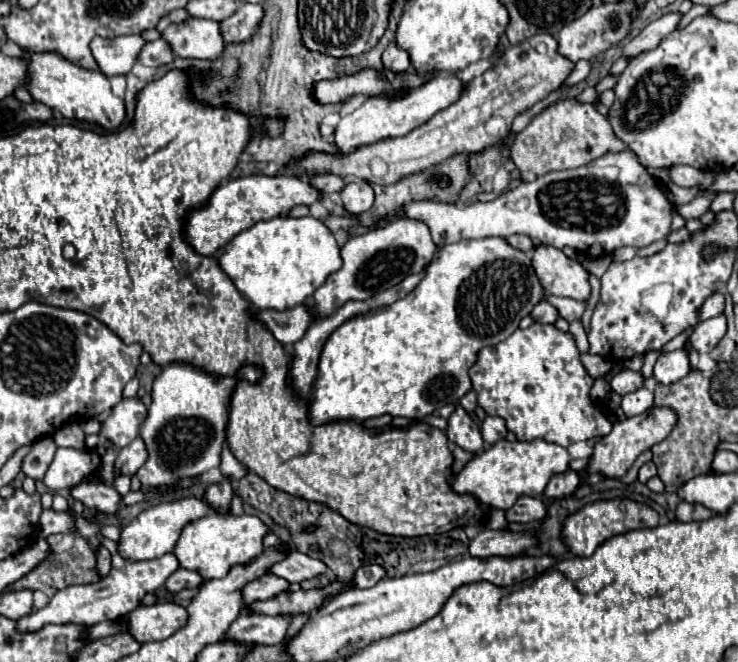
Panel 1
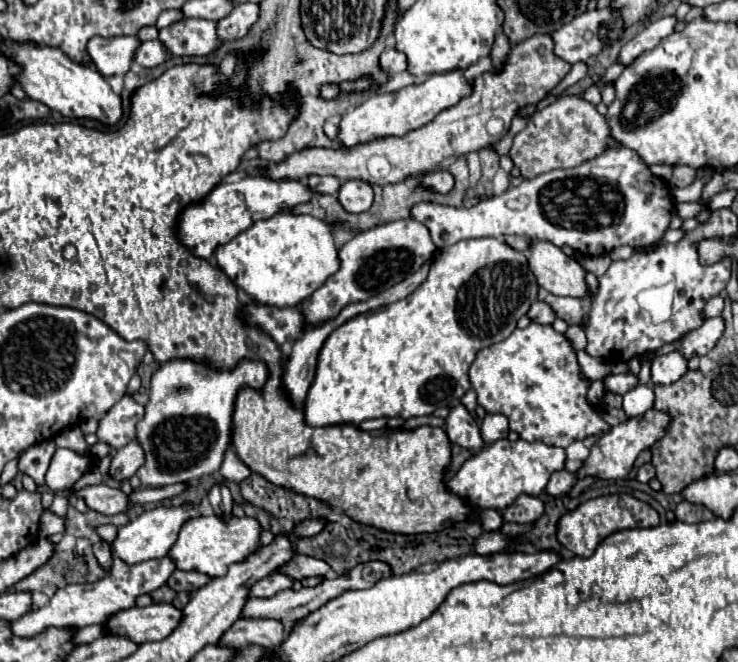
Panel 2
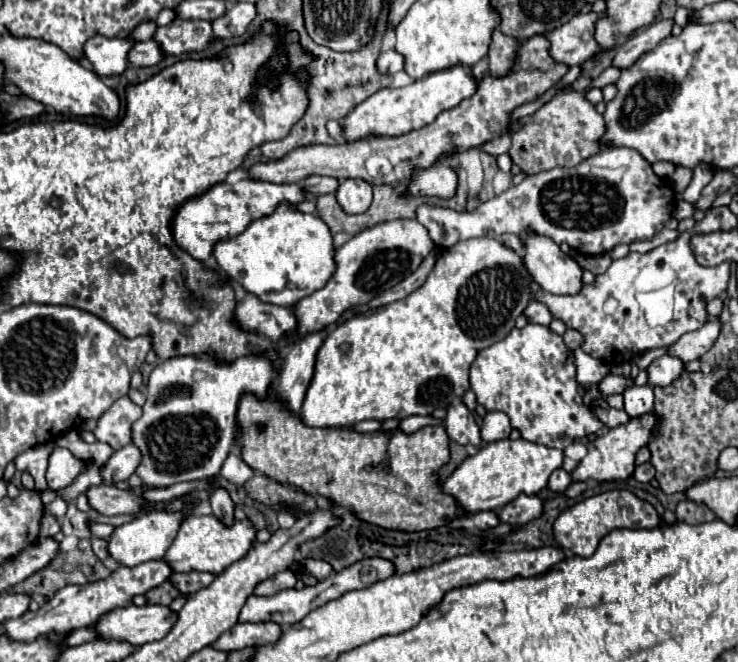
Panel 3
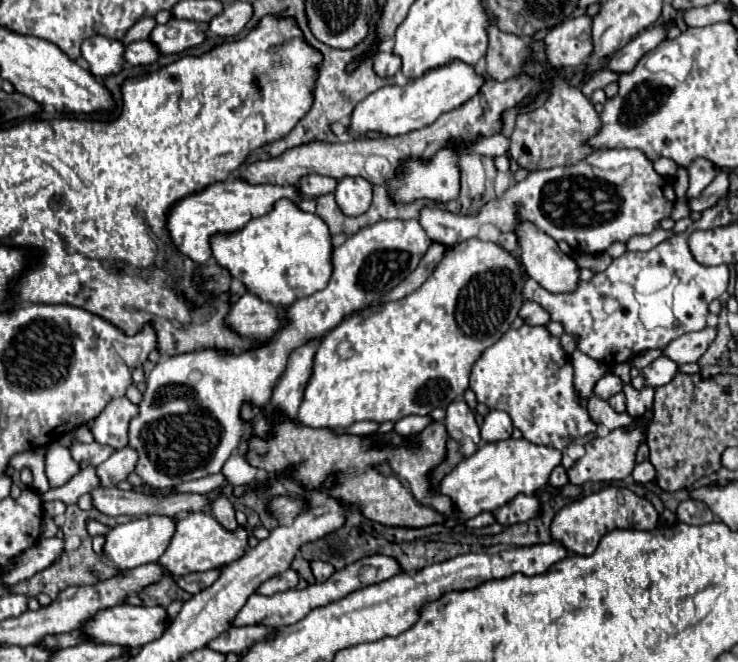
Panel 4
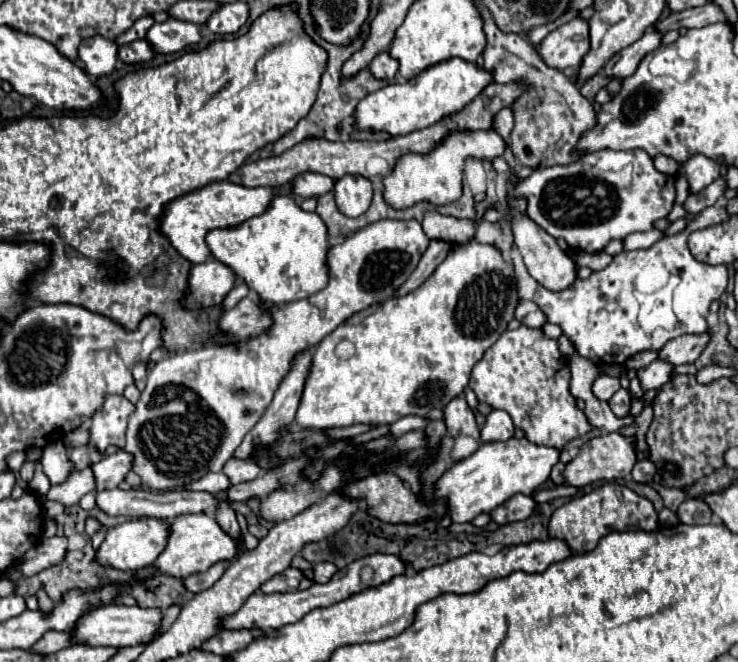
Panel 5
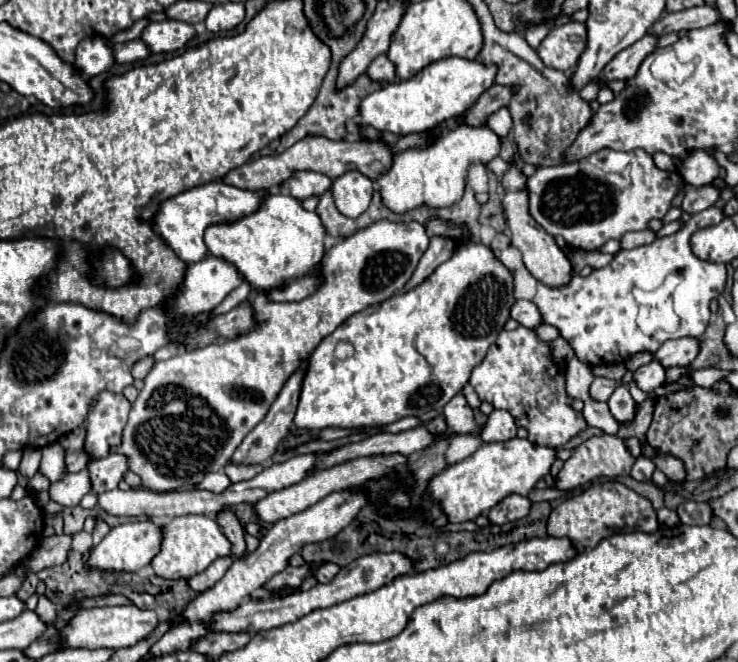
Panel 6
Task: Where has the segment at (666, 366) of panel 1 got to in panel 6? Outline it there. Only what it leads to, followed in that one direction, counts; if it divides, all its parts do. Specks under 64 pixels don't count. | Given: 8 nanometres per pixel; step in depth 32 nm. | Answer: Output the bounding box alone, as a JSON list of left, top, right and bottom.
[634,360,666,392]

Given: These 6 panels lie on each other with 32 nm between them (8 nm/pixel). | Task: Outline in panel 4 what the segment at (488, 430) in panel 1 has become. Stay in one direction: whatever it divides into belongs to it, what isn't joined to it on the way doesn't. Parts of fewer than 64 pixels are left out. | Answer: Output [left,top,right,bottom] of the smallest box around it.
[480,410,512,442]

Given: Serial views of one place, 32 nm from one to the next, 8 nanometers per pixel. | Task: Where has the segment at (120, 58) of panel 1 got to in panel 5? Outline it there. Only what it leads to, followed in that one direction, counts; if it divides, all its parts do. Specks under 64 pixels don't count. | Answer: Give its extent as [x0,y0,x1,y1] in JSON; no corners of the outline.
[78,36,120,78]

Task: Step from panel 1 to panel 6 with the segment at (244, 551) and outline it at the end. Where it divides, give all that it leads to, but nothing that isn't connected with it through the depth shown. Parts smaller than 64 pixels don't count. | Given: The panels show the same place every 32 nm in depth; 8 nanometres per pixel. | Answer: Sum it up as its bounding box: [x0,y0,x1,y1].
[152,514,232,578]

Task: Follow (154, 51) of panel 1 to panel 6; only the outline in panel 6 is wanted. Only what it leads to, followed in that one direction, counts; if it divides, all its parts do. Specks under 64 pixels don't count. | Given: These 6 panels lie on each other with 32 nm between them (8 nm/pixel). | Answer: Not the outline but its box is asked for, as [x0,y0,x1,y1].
[116,40,150,64]

